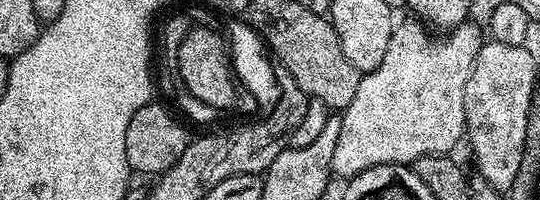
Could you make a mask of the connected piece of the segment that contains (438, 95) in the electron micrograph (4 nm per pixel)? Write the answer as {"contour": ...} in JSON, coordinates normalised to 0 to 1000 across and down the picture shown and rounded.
{"contour":[[[759,90],[761,100],[754,100],[748,110],[733,115],[731,145],[728,150],[728,170],[720,190],[720,235],[713,245],[713,290],[706,290],[706,330],[698,330],[698,350],[691,350],[689,360],[674,360],[667,390],[667,430],[661,435],[661,470],[654,485],[654,510],[646,515],[646,530],[633,550],[631,575],[635,585],[635,625],[631,630],[631,675],[624,685],[624,730],[617,745],[617,790],[613,795],[613,850],[615,865],[622,885],[635,880],[633,890],[648,890],[663,870],[663,860],[672,860],[680,840],[687,840],[693,820],[750,820],[756,830],[767,825],[769,805],[778,800],[781,780],[817,780],[822,770],[835,770],[841,765],[841,740],[848,730],[850,695],[856,705],[861,680],[861,645],[865,635],[865,615],[861,610],[861,410],[869,410],[869,370],[876,350],[876,330],[883,310],[883,270],[893,250],[896,215],[898,215],[898,180],[896,165],[891,155],[887,165],[887,140],[880,120],[872,120],[874,110],[859,110],[844,130],[844,140],[833,145],[826,170],[800,170],[794,155],[793,125],[785,115],[785,105],[774,90]]]}

